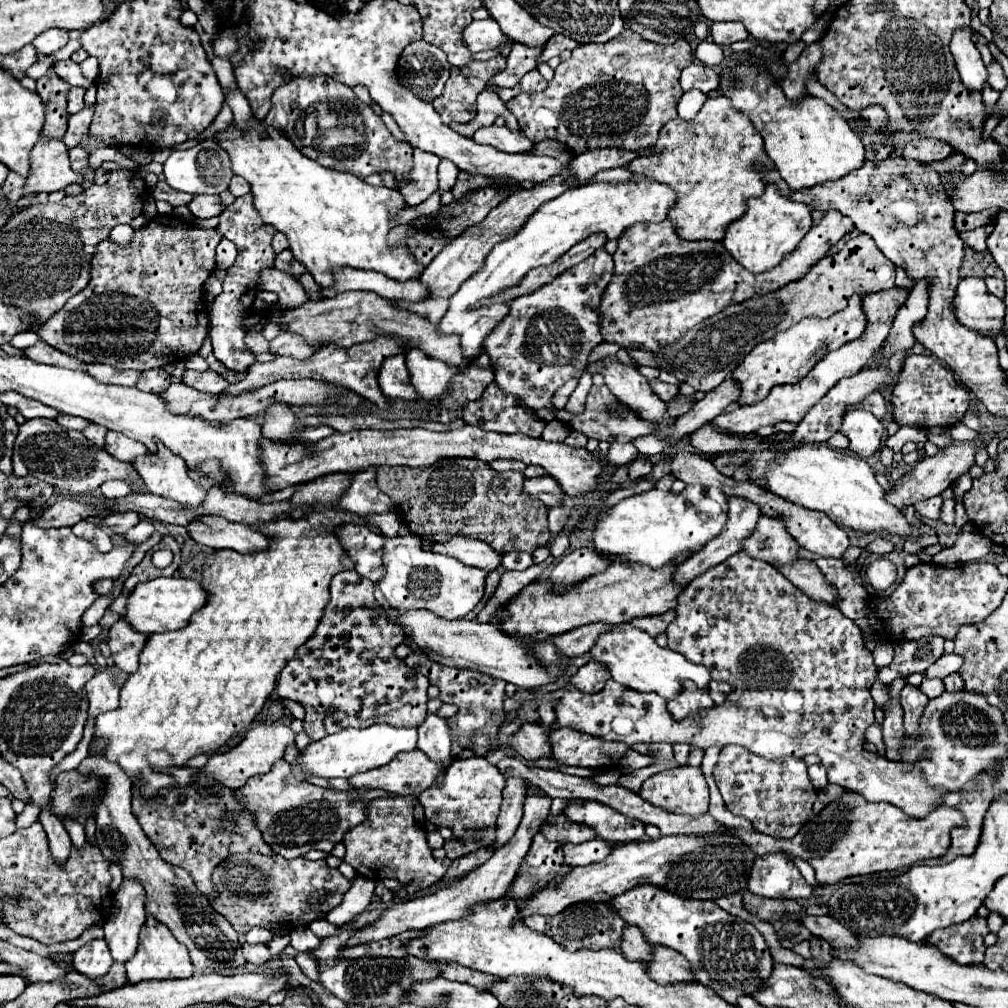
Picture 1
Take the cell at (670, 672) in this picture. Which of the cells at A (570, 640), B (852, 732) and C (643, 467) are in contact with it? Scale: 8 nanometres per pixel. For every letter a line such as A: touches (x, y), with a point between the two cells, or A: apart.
A: touches (598, 636)
B: touches (638, 691)
C: apart

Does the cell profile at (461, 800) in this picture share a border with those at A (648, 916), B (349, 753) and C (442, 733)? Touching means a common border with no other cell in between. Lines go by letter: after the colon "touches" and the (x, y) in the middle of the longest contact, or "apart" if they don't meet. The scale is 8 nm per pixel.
A: apart
B: apart
C: touches (444, 774)

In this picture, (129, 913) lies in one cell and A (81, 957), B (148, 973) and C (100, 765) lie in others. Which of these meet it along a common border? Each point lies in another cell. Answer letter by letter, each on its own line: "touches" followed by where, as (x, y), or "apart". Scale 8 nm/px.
A: touches (109, 950)
B: touches (137, 940)
C: touches (142, 887)

